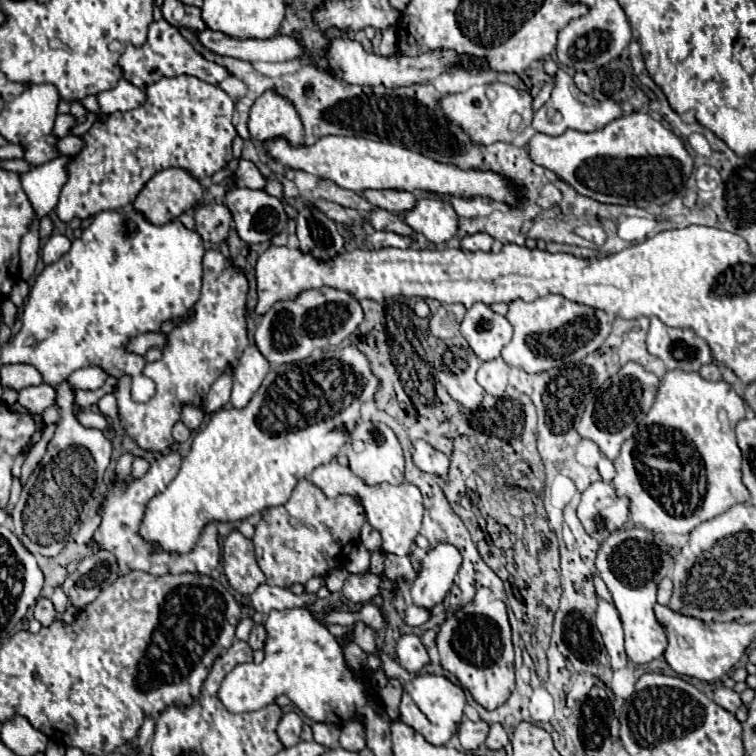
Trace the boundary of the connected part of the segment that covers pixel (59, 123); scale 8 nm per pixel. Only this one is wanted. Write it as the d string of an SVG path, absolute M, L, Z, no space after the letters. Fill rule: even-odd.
M70 113L58 115L56 117L56 123L54 123L54 135L56 137L66 137L72 131L72 127L76 127L76 125L78 123L76 123L76 117L74 115L70 115Z

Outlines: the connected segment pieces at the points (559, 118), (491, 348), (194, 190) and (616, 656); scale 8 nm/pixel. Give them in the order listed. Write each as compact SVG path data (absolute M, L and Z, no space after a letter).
M560 69L556 73L556 87L552 89L550 99L536 111L532 127L544 135L562 135L566 129L578 129L578 131L598 131L602 129L606 123L610 123L612 119L622 115L622 107L610 99L606 101L596 101L590 95L584 95L572 75L568 75L564 69Z
M476 303L466 311L460 333L482 361L498 359L502 347L512 339L512 327L508 319L494 313L484 303Z
M166 169L156 173L138 193L134 209L150 223L166 225L174 217L194 209L202 199L200 181L182 169Z
M598 597L598 609L596 609L596 627L602 633L604 645L608 649L610 661L614 669L622 669L628 665L628 657L624 653L624 631L618 617L618 611L612 603Z

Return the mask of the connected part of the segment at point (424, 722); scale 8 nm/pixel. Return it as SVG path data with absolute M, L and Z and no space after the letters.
M418 673L404 687L402 703L400 703L400 721L414 727L426 741L434 745L444 745L454 733L464 715L464 691L460 685L454 685L450 679L442 675Z

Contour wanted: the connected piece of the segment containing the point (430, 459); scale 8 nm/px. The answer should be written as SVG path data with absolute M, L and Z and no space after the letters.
M414 441L412 459L414 459L414 465L420 467L422 471L426 471L426 473L440 475L440 477L446 477L448 475L450 457L444 455L442 451L438 451L438 449L434 449L426 441Z

